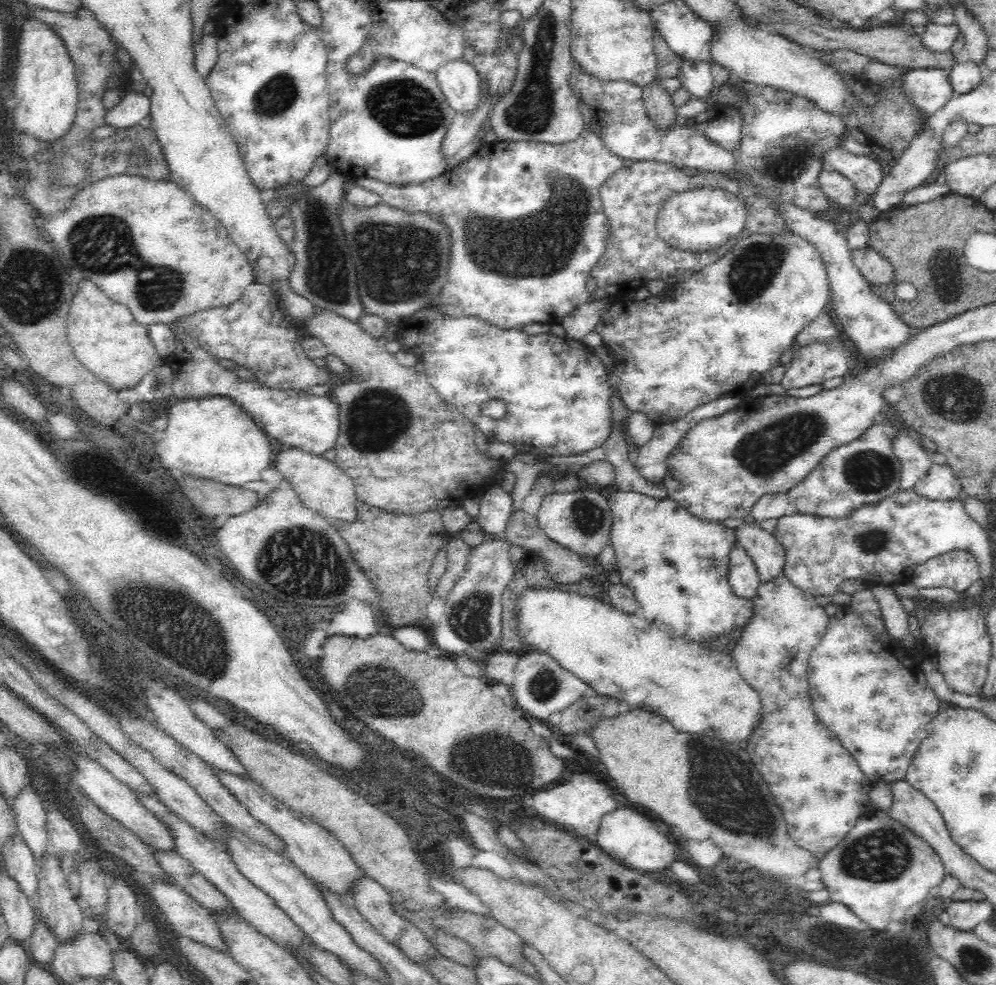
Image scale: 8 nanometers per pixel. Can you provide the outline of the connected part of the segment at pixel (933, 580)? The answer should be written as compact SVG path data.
M966 548L940 552L914 568L912 584L918 588L952 588L964 594L972 582L980 580L980 564Z

